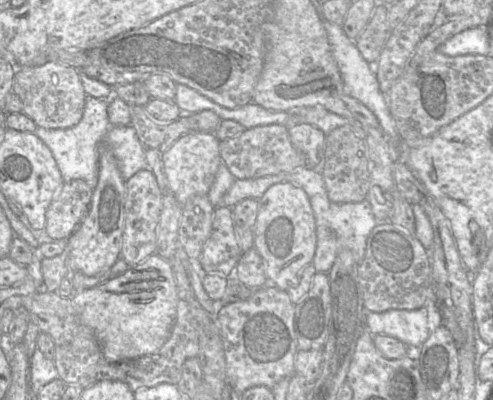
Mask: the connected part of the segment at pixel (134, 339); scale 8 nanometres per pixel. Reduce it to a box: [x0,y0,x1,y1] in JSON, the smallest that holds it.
[71,254,178,363]

